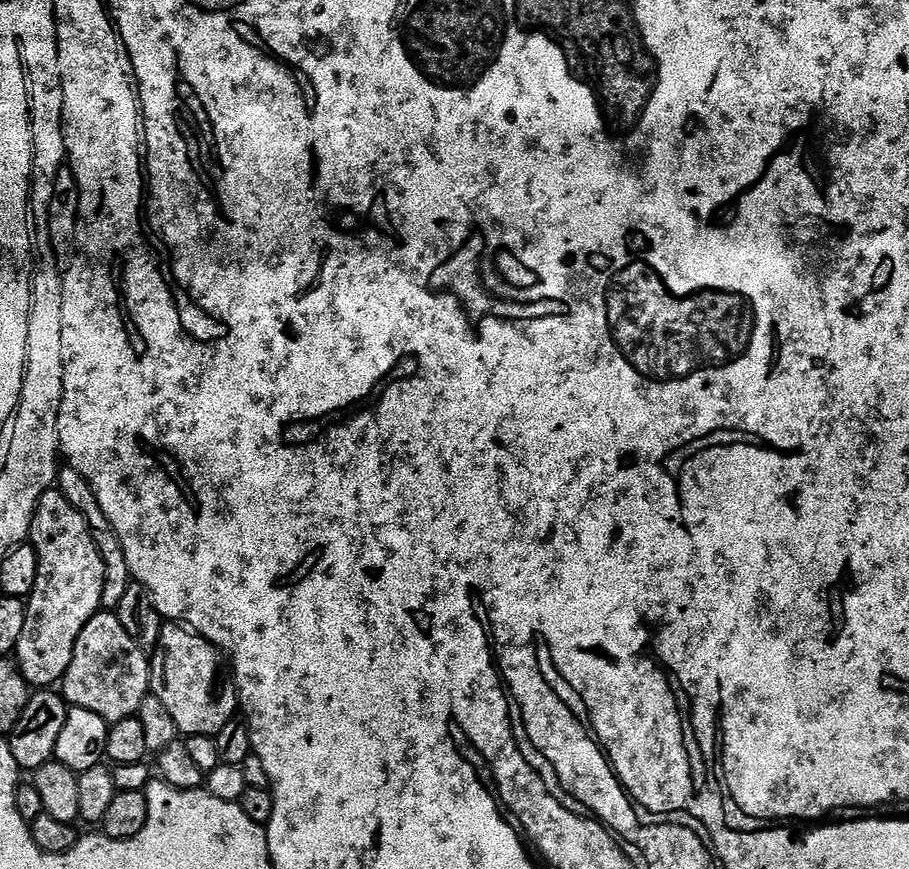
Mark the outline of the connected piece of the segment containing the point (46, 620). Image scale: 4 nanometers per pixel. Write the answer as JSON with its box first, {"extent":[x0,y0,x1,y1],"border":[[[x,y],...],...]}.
{"extent":[14,486,104,690],"border":[[[53,486],[42,494],[32,519],[30,543],[38,554],[38,582],[26,598],[26,626],[14,659],[29,686],[48,690],[63,681],[78,634],[101,611],[104,563],[86,518]]]}

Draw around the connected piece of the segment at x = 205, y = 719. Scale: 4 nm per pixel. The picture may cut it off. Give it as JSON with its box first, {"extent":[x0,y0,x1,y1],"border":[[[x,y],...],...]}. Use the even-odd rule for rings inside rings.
{"extent":[150,622,238,738],"border":[[[176,622],[165,623],[150,656],[150,692],[170,710],[177,733],[215,738],[238,712],[234,673],[220,649]]]}

